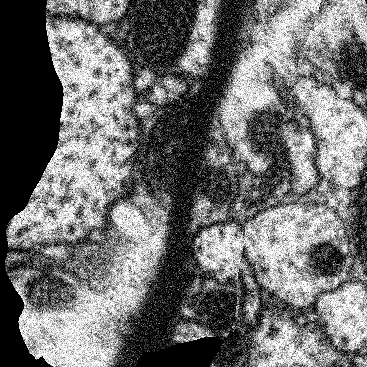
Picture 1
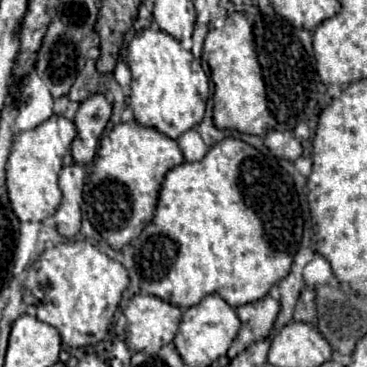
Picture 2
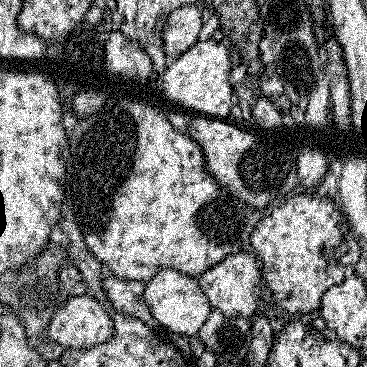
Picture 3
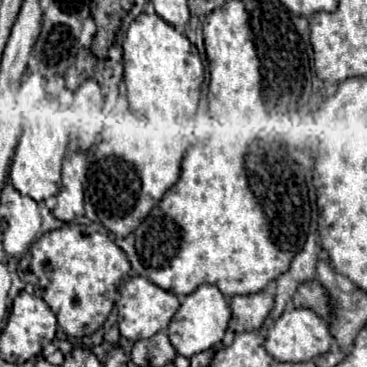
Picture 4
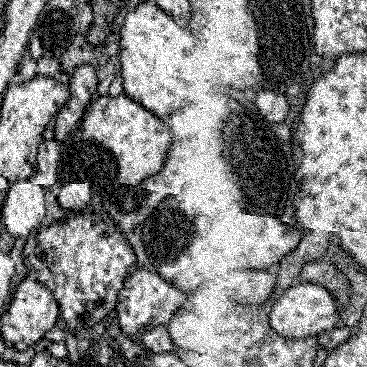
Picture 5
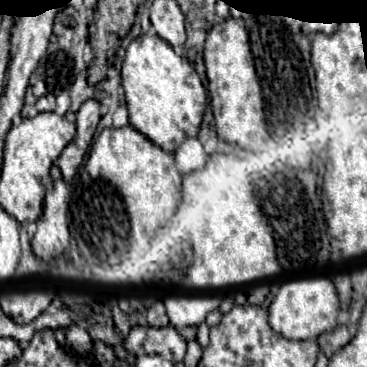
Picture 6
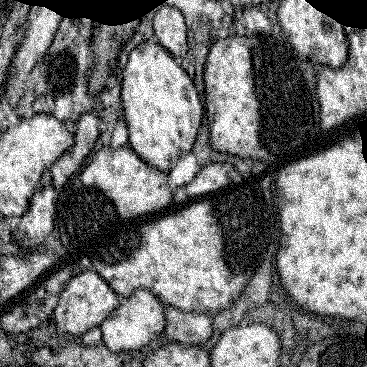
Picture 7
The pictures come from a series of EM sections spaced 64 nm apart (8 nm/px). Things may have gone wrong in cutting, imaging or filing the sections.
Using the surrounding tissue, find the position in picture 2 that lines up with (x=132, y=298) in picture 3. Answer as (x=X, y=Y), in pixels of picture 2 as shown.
(x=248, y=326)

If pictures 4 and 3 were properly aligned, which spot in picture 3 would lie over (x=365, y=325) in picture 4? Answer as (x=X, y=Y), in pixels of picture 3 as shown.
(x=11, y=312)

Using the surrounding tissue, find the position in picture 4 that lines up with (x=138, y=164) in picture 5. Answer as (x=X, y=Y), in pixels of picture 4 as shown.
(x=163, y=176)

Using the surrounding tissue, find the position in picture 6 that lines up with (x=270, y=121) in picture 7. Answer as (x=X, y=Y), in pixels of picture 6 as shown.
(x=273, y=104)

